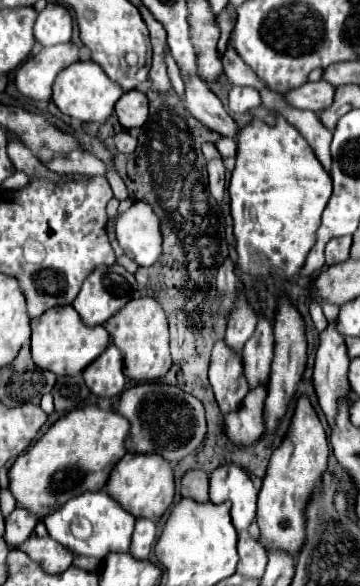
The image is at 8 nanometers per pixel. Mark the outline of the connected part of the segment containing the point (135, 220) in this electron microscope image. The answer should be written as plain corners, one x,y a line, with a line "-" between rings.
139,201
133,203
115,221
117,241
125,255
141,267
151,267
161,257
161,231
159,217
151,205

